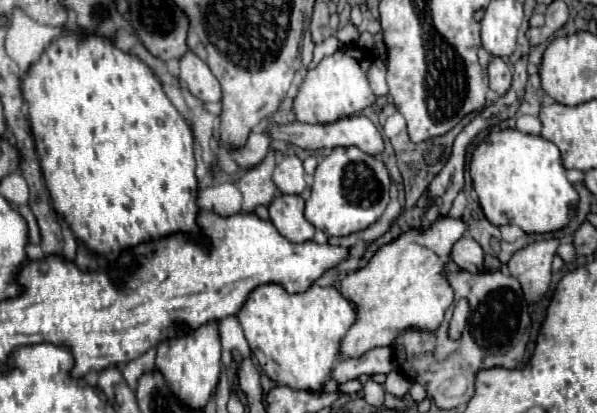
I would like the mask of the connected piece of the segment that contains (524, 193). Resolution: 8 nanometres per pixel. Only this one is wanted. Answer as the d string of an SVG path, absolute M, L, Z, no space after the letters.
M511 128L491 132L475 146L469 174L481 210L495 226L513 224L527 234L555 232L569 224L577 204L577 192L565 178L559 148L541 136L523 134Z

